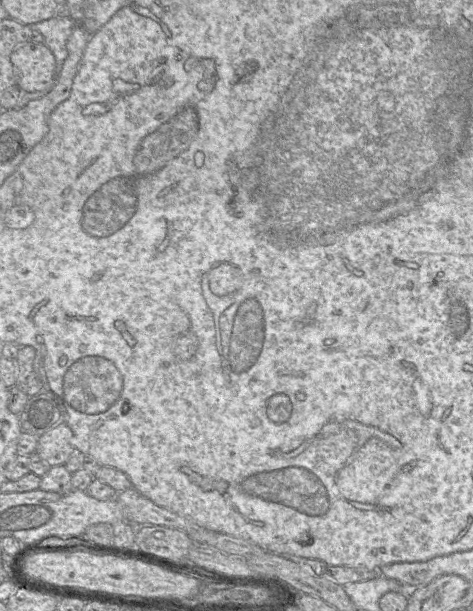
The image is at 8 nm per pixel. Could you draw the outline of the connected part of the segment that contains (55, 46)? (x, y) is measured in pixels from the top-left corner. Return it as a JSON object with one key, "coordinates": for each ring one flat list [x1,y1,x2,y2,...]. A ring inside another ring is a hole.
{"coordinates":[[53,17,30,26,33,31,39,31,43,35,44,44,53,53,57,64,57,78,67,58,66,43,75,25,70,17]]}

